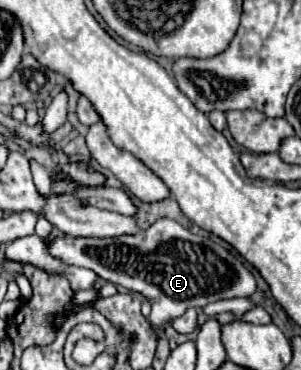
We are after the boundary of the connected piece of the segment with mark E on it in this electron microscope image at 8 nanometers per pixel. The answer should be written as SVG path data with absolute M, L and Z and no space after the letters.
M160 219L146 231L134 235L106 239L62 237L48 247L50 253L64 263L88 267L104 281L144 295L152 305L148 321L160 327L170 319L180 317L190 307L202 309L208 303L232 297L250 297L256 291L254 275L238 257L228 253L220 243L190 233L172 219Z

